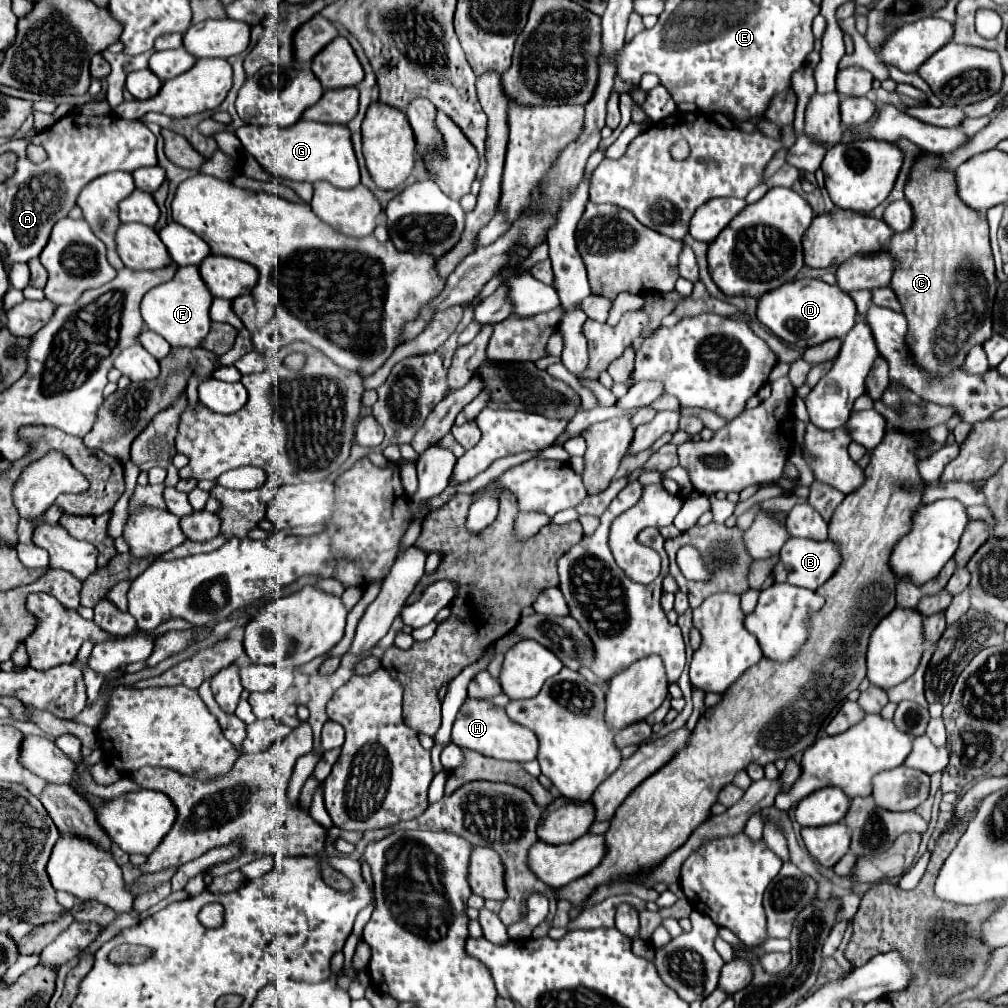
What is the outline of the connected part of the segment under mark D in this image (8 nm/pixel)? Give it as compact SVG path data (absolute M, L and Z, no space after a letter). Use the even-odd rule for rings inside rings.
M802 279L762 295L758 299L756 317L790 347L806 349L830 339L844 339L846 333L856 325L856 305L852 297L840 291L836 285L828 285L820 279Z

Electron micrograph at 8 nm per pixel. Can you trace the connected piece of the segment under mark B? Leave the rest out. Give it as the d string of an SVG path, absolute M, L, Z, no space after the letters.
M790 537L784 547L780 549L780 561L776 563L776 583L792 583L798 587L808 587L808 589L818 589L824 585L840 567L842 563L842 551L840 543L832 539L824 541L812 541L812 539L802 539L802 537Z

